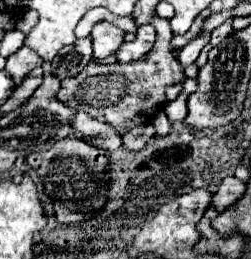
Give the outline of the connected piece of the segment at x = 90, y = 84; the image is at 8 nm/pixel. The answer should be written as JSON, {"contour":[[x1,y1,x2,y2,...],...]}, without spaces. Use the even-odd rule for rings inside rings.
{"contour":[[155,19,151,25,157,29,157,41,155,47,143,55,137,61,131,61,127,65,115,63,115,65,99,65,89,63,77,77,63,79,63,85,59,93,55,95,63,105,85,111,93,119,109,123,117,133,125,133,137,125,151,123,157,109,165,105,165,89,173,83,179,83,185,79,183,67,177,61,177,53,171,49,171,27,167,19],[139,91,149,93,147,99,139,97]]}

